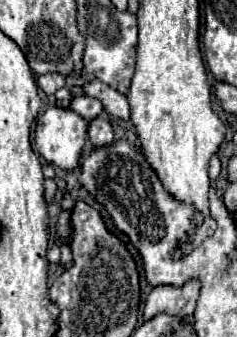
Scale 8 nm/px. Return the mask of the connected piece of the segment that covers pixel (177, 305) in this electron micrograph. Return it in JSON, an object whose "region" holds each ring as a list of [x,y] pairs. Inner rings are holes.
{"region":[[[189,281],[183,287],[155,287],[143,309],[143,319],[149,321],[159,313],[169,313],[173,317],[191,317],[197,297],[199,297],[199,281]]]}

